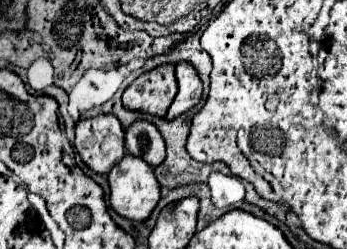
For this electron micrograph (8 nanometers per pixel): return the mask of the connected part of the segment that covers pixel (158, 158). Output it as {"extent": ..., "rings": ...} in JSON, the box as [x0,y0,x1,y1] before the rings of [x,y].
{"extent":[125,119,165,167],"rings":[[[137,119],[125,129],[125,149],[131,155],[143,157],[151,167],[157,167],[165,159],[165,141],[147,119]]]}

